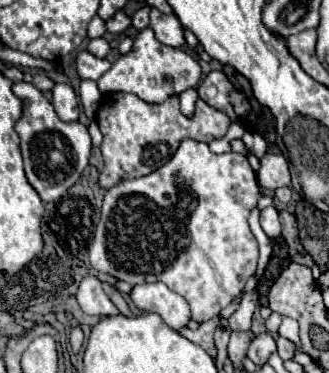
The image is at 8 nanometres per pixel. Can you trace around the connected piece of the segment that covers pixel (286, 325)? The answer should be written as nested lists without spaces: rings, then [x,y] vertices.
[[[283,318],[281,322],[281,328],[279,328],[279,336],[291,340],[297,348],[301,348],[301,340],[299,340],[299,326],[297,326],[297,320],[293,318]]]

